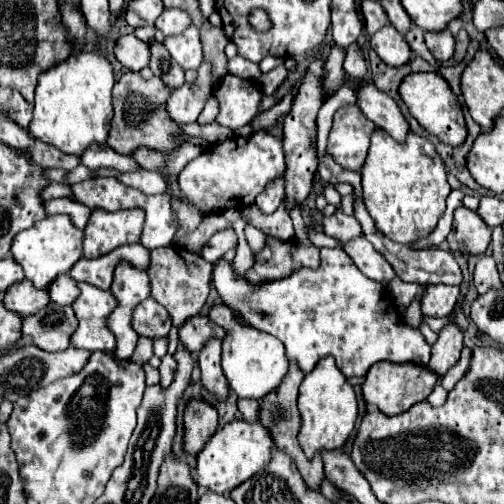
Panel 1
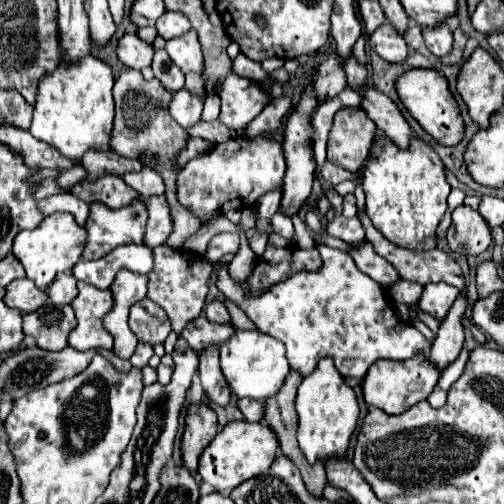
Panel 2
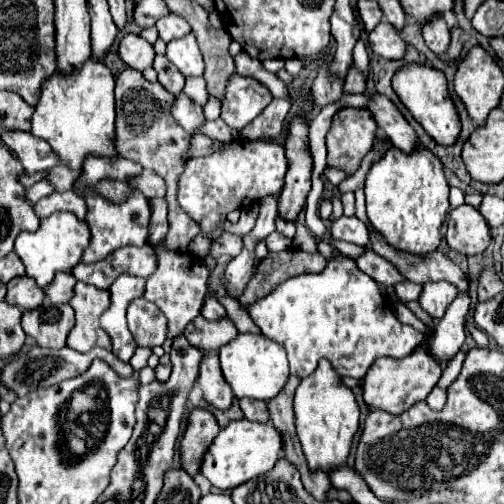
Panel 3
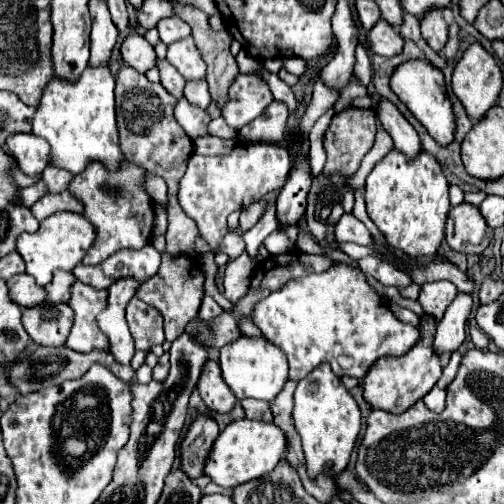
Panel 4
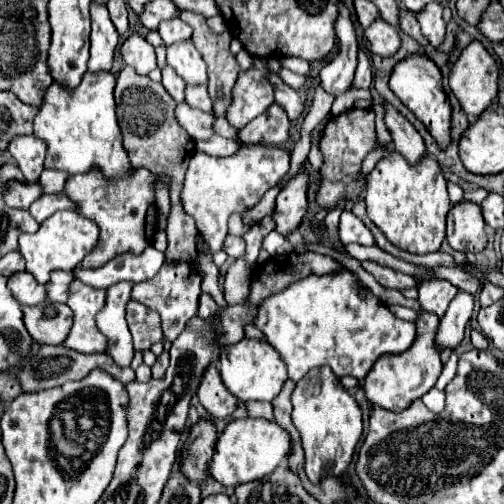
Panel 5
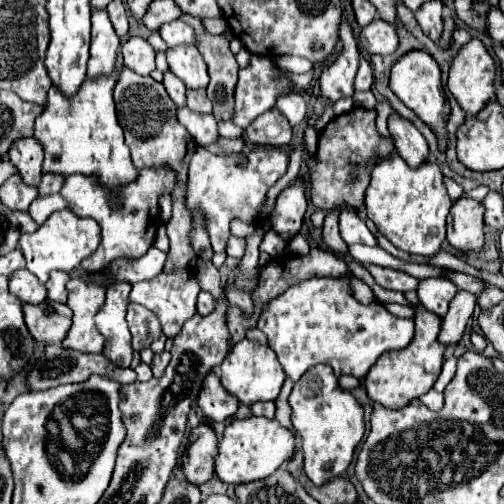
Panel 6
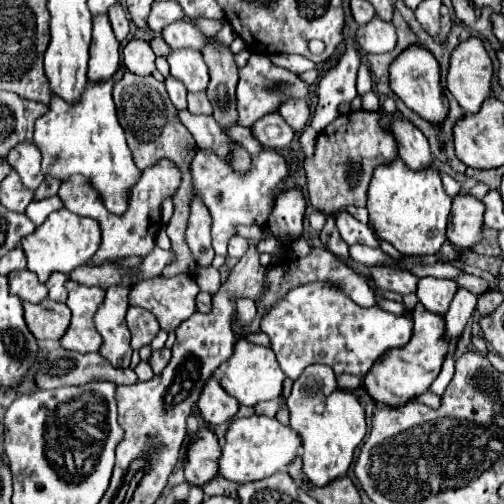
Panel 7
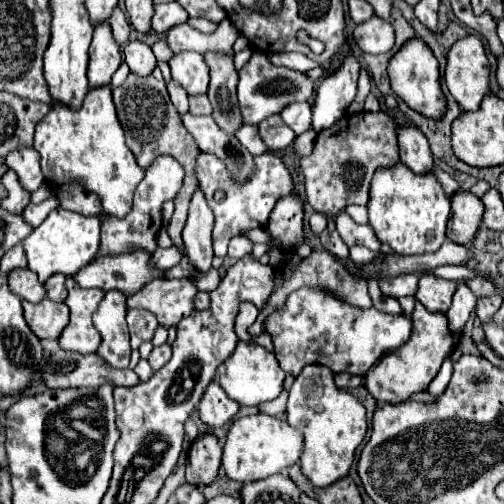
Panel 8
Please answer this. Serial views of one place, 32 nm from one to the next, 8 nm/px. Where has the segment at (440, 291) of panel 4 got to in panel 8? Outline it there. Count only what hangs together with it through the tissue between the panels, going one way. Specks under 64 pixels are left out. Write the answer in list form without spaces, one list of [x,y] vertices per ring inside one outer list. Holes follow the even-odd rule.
[[[432,274],[420,276],[416,298],[430,310],[430,312],[442,312],[446,314],[452,302],[452,296],[458,288],[456,280],[442,280]]]

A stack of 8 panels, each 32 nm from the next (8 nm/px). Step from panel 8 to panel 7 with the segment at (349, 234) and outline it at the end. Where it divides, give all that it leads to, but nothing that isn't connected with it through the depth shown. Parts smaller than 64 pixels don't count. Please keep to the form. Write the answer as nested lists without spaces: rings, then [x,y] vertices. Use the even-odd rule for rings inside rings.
[[[346,210],[344,212],[338,212],[336,216],[336,224],[338,224],[338,230],[340,230],[340,236],[342,240],[352,246],[352,244],[366,244],[366,246],[372,246],[372,248],[378,248],[380,242],[376,238],[376,234],[362,222],[358,222],[352,214],[348,214]]]

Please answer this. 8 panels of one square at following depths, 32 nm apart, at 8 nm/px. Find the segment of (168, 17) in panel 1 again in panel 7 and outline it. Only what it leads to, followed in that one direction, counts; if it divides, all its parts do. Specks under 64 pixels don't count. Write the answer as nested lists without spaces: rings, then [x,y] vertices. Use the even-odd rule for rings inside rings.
[[[178,20],[176,24],[168,24],[162,32],[162,38],[166,40],[166,44],[176,50],[176,48],[196,48],[202,50],[204,46],[204,36],[188,22]]]

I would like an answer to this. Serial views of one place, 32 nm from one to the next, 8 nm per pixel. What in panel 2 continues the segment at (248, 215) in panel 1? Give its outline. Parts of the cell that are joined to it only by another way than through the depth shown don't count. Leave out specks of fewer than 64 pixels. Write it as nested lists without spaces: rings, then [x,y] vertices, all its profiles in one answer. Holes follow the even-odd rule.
[[[278,210],[272,218],[270,218],[270,226],[272,226],[272,234],[278,234],[286,240],[292,240],[294,236],[294,226],[292,226],[292,220],[282,212]]]

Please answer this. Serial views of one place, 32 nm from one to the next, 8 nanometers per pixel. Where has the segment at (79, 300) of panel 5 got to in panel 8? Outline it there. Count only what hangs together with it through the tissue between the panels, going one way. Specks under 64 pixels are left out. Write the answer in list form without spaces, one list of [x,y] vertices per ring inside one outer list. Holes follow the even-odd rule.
[[[72,278],[66,280],[66,306],[70,308],[70,324],[64,328],[58,344],[64,350],[90,354],[96,352],[102,338],[92,324],[92,314],[96,312],[104,292],[98,288],[80,288]]]

